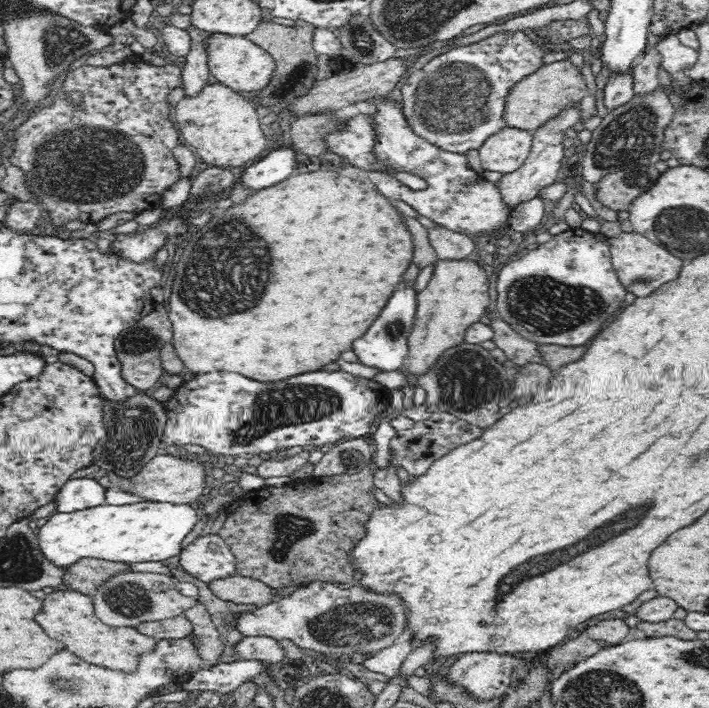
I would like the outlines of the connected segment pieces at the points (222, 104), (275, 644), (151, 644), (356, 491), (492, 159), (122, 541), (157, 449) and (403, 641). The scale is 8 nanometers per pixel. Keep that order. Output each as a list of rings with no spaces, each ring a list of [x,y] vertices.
[[[213,80],[196,96],[185,96],[173,111],[174,123],[181,133],[180,140],[194,146],[208,166],[244,168],[266,148],[267,136],[260,127],[253,100]]]
[[[267,636],[244,637],[234,646],[236,656],[242,660],[264,660],[273,666],[287,663],[286,652],[278,639]]]
[[[48,590],[42,610],[44,608],[46,612],[36,616],[38,625],[50,638],[64,643],[70,652],[88,664],[109,670],[134,672],[138,670],[138,664],[141,664],[141,657],[156,648],[157,639],[138,632],[136,627],[111,627],[104,624],[94,613],[94,600],[91,596],[77,590]]]
[[[370,467],[352,474],[346,473],[329,477],[312,476],[293,480],[282,487],[265,486],[260,490],[244,491],[240,506],[224,521],[222,528],[218,531],[218,535],[224,539],[224,542],[232,551],[232,554],[236,557],[236,574],[258,579],[272,588],[280,589],[284,588],[284,586],[292,586],[292,584],[307,585],[308,583],[317,581],[326,583],[350,582],[352,576],[354,576],[354,566],[350,564],[350,552],[353,552],[354,544],[357,544],[356,540],[362,540],[362,538],[366,536],[366,522],[370,520],[370,516],[377,511],[378,506],[381,504],[372,493],[374,487],[373,467]]]
[[[508,126],[502,128],[478,148],[483,170],[503,174],[517,171],[528,158],[532,142],[531,131]]]
[[[138,502],[86,508],[74,512],[54,512],[39,525],[38,540],[43,556],[61,569],[73,567],[78,560],[102,559],[138,564],[160,562],[178,555],[182,540],[198,522],[193,505],[169,502]]]
[[[142,392],[138,393],[141,394],[136,394],[132,398],[126,398],[121,404],[109,402],[107,398],[102,397],[102,416],[104,416],[109,430],[106,432],[105,439],[98,442],[98,445],[94,448],[94,464],[99,466],[99,468],[103,468],[109,474],[113,473],[122,478],[136,476],[154,456],[162,452],[161,437],[167,423],[167,414],[164,406],[160,405],[160,401],[152,399],[151,396],[143,395]]]
[[[406,632],[392,646],[374,652],[370,657],[362,660],[361,663],[366,670],[393,677],[399,673],[402,663],[415,647],[412,645],[412,635]]]

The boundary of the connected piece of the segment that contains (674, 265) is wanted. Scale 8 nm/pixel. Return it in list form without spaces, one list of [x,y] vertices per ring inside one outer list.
[[[622,232],[616,237],[607,239],[611,252],[611,263],[622,280],[626,284],[626,290],[638,296],[648,296],[654,290],[658,290],[662,284],[674,280],[682,268],[682,260],[664,250],[662,246],[656,246],[654,241],[636,232]]]

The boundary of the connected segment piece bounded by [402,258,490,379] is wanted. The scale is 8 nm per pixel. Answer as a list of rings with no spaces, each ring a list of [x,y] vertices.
[[[465,258],[464,260],[445,259],[438,260],[436,262],[436,266],[434,266],[434,274],[432,274],[432,278],[430,278],[428,286],[426,286],[424,290],[421,290],[421,292],[417,294],[417,312],[415,317],[415,324],[408,338],[408,352],[406,358],[403,359],[402,364],[402,368],[404,368],[409,373],[409,377],[417,379],[418,377],[426,376],[427,372],[430,371],[430,368],[433,368],[434,364],[436,364],[436,360],[440,359],[450,348],[456,347],[458,344],[465,342],[467,329],[470,328],[472,324],[476,324],[476,322],[485,320],[486,308],[490,306],[490,295],[488,295],[488,276],[490,274],[488,274],[488,270],[486,270],[486,268],[489,268],[489,266],[480,266],[478,262],[470,261]]]

